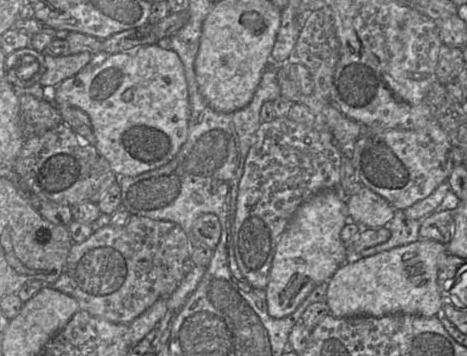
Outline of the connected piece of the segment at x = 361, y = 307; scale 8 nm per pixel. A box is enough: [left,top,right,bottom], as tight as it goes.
[327,239,446,318]

